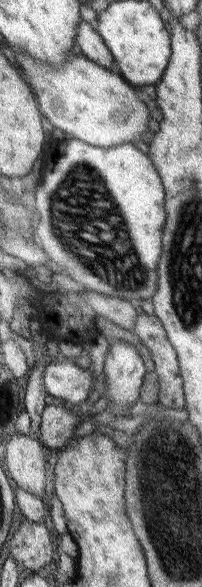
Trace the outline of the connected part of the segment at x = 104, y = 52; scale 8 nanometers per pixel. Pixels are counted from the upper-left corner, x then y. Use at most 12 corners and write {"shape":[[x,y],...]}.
{"shape":[[83,18],[75,43],[79,54],[117,72],[103,38]]}

